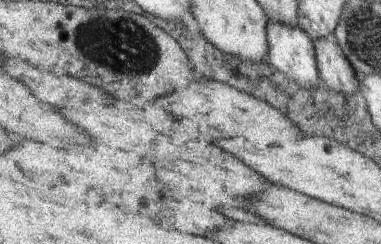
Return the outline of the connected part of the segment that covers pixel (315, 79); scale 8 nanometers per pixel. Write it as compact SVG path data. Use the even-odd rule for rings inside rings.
M268 20L269 64L295 80L303 90L320 84L312 40L297 25Z

